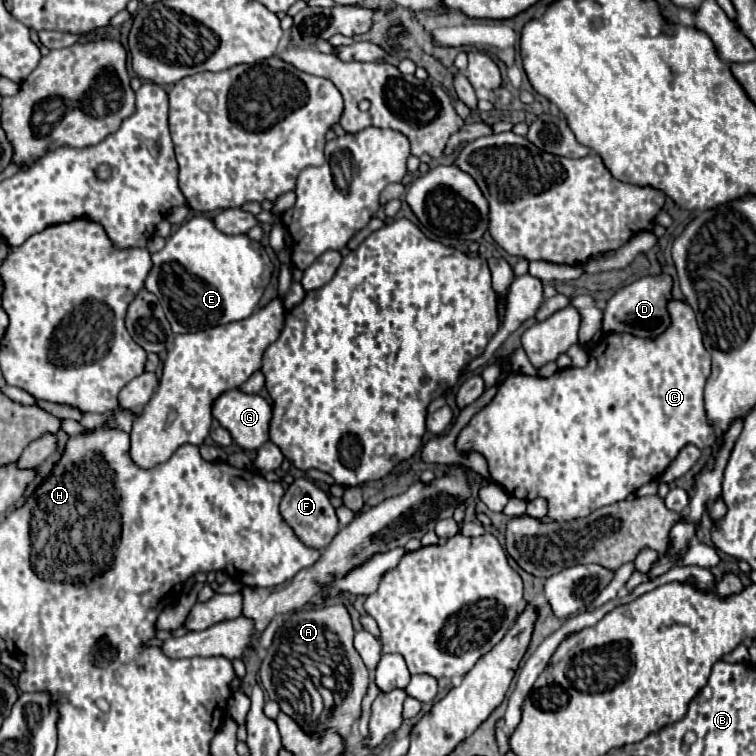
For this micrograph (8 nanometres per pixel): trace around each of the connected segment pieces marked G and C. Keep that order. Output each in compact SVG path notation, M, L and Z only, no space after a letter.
M232 389L226 391L222 397L218 397L218 401L212 407L212 415L214 419L220 421L220 425L224 429L230 431L234 443L238 447L242 447L244 451L258 451L268 439L268 429L270 429L270 419L272 419L272 409L266 403L266 399L262 399L260 395L246 395L240 389Z
M670 301L670 317L672 317L672 325L670 329L654 339L654 341L646 341L640 337L630 337L630 335L620 335L620 333L606 333L604 341L596 343L596 347L590 351L590 361L584 369L562 369L552 377L530 377L530 375L522 375L516 373L514 377L508 377L496 391L494 399L482 409L478 411L472 421L460 431L458 441L456 441L456 449L472 449L476 453L482 453L484 459L488 461L488 469L490 475L496 483L500 483L508 495L524 499L524 501L532 501L536 497L544 497L548 501L548 515L554 521L572 521L578 517L588 517L592 511L618 503L622 499L626 499L630 493L638 491L642 485L646 485L652 479L658 479L668 465L676 459L676 455L680 453L680 449L684 445L696 445L700 449L712 447L714 445L714 429L710 429L710 425L706 425L706 411L704 411L704 385L706 379L710 377L710 353L704 349L702 345L702 333L698 329L694 311L680 301Z

